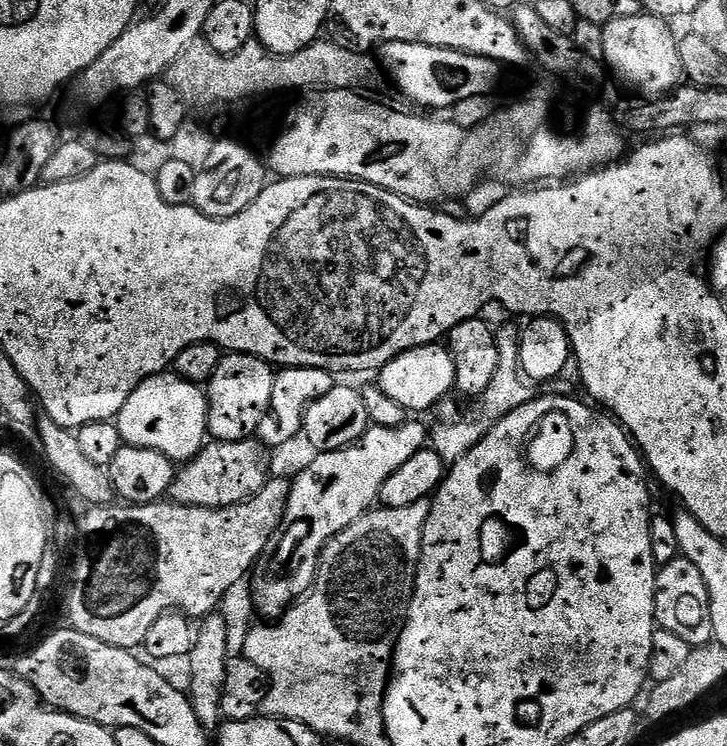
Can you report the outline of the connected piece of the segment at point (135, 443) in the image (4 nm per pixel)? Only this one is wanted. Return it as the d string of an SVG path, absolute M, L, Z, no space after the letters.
M175 371L160 372L156 376L141 382L134 394L126 398L126 406L122 406L114 423L120 431L120 439L129 448L149 448L166 454L174 462L187 462L200 453L208 436L208 398L205 389L199 384L191 384L176 375Z

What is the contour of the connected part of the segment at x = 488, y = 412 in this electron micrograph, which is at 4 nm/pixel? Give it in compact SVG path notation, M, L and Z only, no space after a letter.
M504 324L495 329L498 346L498 370L494 370L494 378L490 378L490 386L480 397L475 399L468 416L456 416L453 420L444 420L441 424L431 425L430 440L438 446L444 457L445 465L451 466L456 459L468 453L487 432L506 414L520 412L523 404L531 405L538 395L537 385L529 381L520 368L518 350L520 349L520 328L517 325Z

